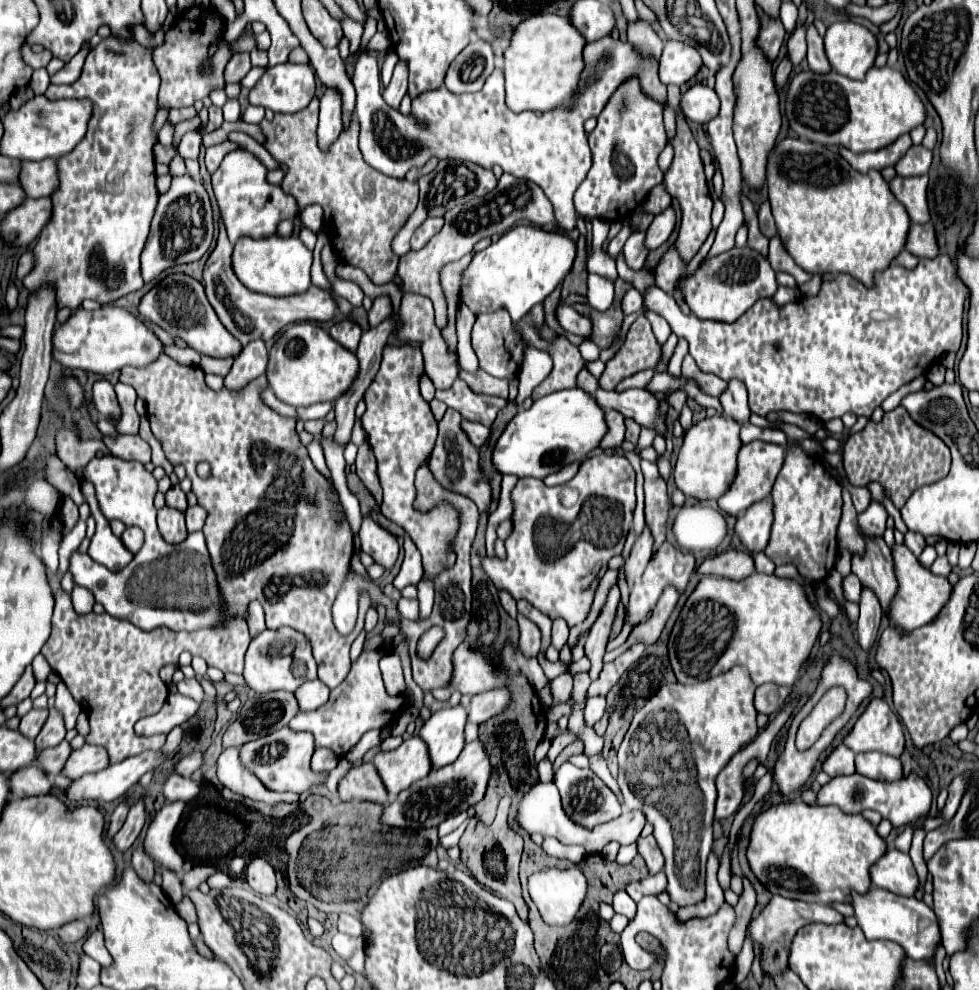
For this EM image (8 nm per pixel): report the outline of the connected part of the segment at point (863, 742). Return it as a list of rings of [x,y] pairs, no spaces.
[[[872,698],[842,742],[856,754],[878,750],[900,756],[904,750],[904,728],[884,698]]]

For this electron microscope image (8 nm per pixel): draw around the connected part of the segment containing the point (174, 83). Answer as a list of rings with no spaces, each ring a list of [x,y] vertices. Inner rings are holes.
[[[200,6],[184,10],[166,32],[164,44],[152,48],[152,60],[162,76],[158,108],[192,106],[196,100],[204,100],[208,92],[212,92],[212,88],[224,88],[224,68],[232,56],[234,42],[228,42],[224,38],[224,20],[216,10]],[[210,46],[216,46],[216,54],[212,56],[212,74],[204,78],[198,74],[198,64],[208,56]]]

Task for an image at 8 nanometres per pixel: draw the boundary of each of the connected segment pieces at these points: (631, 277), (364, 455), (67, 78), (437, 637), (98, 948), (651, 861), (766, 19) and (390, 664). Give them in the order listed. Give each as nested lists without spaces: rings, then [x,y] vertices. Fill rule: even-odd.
[[[618,256],[616,258],[616,264],[618,264],[618,274],[624,282],[632,284],[640,294],[644,294],[644,288],[655,285],[655,270],[643,267],[642,270],[632,270],[626,262],[624,262],[624,256]]]
[[[364,442],[362,446],[358,446],[356,474],[358,474],[358,478],[366,484],[366,488],[370,488],[372,496],[376,498],[378,505],[380,505],[383,491],[377,475],[377,462],[374,460],[374,454],[372,454],[372,450],[370,450],[370,446],[368,446],[366,442]]]
[[[82,48],[60,72],[56,72],[50,80],[52,84],[72,84],[80,78],[80,72],[82,72],[82,64],[84,64],[84,58],[86,58],[86,48]]]
[[[430,628],[422,638],[420,638],[420,642],[418,642],[418,654],[422,656],[422,658],[428,658],[430,654],[432,654],[432,650],[436,648],[436,644],[442,640],[442,636],[444,636],[444,632],[442,632],[442,628]]]
[[[92,930],[88,936],[86,936],[86,940],[84,940],[84,944],[82,944],[82,950],[90,956],[90,958],[94,958],[98,964],[102,964],[102,966],[110,966],[112,964],[112,958],[110,958],[110,954],[108,954],[108,950],[106,950],[106,946],[104,946],[104,936],[102,936],[102,930]]]
[[[654,836],[640,838],[640,840],[636,840],[636,844],[638,844],[638,854],[644,858],[650,876],[660,872],[662,866],[664,866],[664,856],[662,856],[658,844],[656,844],[656,838]]]
[[[756,6],[756,12],[758,12],[758,20],[760,20],[760,32],[758,32],[756,46],[764,52],[764,56],[766,56],[770,62],[774,62],[774,60],[778,58],[780,46],[782,46],[782,42],[784,42],[786,30],[784,30],[780,18],[768,16],[760,6]]]
[[[390,652],[380,660],[380,670],[382,670],[382,680],[386,686],[386,692],[390,696],[400,696],[406,690],[404,676],[402,676],[402,666],[398,654]]]

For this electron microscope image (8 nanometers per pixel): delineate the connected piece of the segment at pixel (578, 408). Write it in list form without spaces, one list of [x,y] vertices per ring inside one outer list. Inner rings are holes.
[[[580,388],[560,390],[538,398],[530,410],[520,410],[506,424],[494,446],[492,464],[500,474],[514,474],[518,478],[532,476],[542,480],[548,474],[558,472],[564,464],[584,460],[590,450],[598,448],[606,430],[604,412],[590,394]]]

